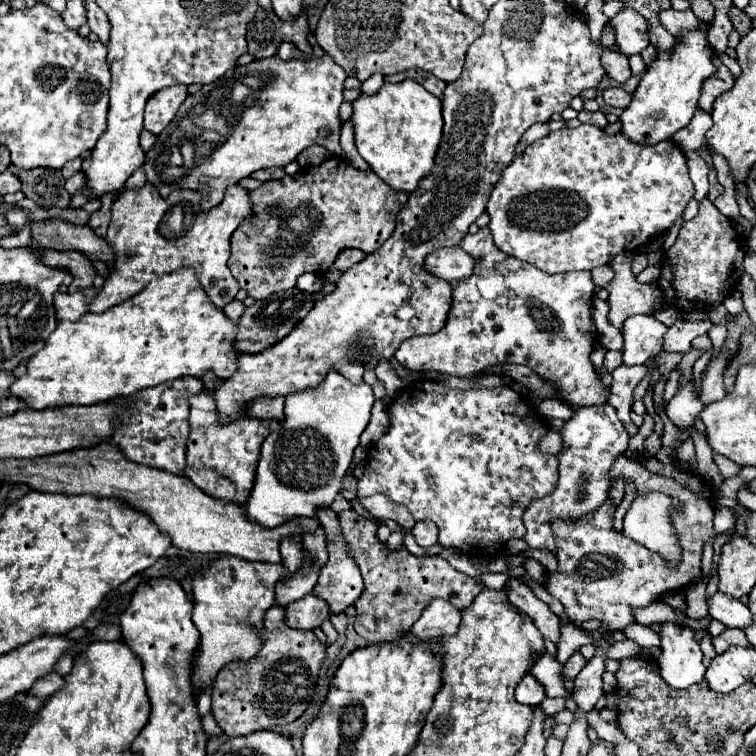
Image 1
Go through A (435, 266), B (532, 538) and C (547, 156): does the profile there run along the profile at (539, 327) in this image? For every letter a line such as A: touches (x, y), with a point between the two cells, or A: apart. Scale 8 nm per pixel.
A: touches (473, 264)
B: touches (591, 405)
C: touches (529, 262)

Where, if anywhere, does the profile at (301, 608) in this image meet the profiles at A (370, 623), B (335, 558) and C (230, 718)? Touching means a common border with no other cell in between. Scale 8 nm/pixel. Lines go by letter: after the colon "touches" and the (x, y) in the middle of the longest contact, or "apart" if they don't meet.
A: apart
B: touches (323, 599)
C: touches (291, 626)

